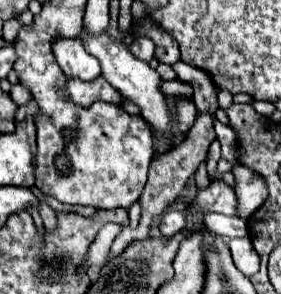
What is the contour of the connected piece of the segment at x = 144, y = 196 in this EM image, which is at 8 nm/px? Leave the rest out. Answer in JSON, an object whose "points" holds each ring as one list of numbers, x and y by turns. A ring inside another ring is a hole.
{"points":[[201,113,195,121,195,125,191,127,191,131,187,133,187,139,185,143,177,145,175,149,167,151,165,155,157,157,151,161,151,167,149,167,149,179,147,179,147,185,139,197,139,203,141,203,141,221,139,221,139,227,133,231,133,229,127,229,127,231,121,231,115,241,113,241,113,247,111,247,111,255,117,257,121,255,121,251,135,239,145,239,149,237,149,227,151,223,161,217,161,213,175,201,181,197,181,191,187,183,187,179,197,171,199,163,207,157,207,151,209,151,209,145,213,143,215,139,215,129,213,129,213,121,215,121,215,115,213,113]]}

